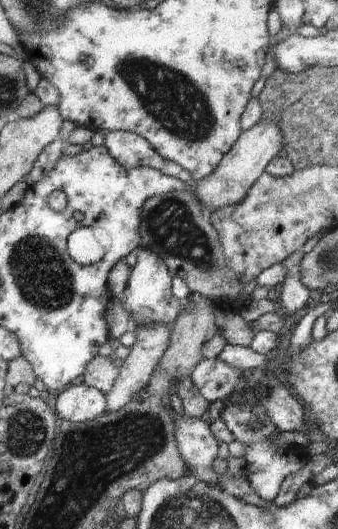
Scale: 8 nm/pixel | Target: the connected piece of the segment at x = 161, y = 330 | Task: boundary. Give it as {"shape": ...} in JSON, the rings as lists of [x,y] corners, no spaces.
{"shape":[[[130,319],[130,323],[134,328],[130,330],[133,331],[135,338],[135,346],[129,351],[123,352],[124,363],[120,368],[119,377],[117,377],[117,383],[111,393],[108,394],[109,397],[109,412],[117,412],[119,409],[123,409],[127,403],[136,395],[139,394],[149,382],[153,371],[157,368],[161,357],[165,354],[167,347],[169,346],[169,339],[171,338],[171,326],[172,325],[137,325]]]}

